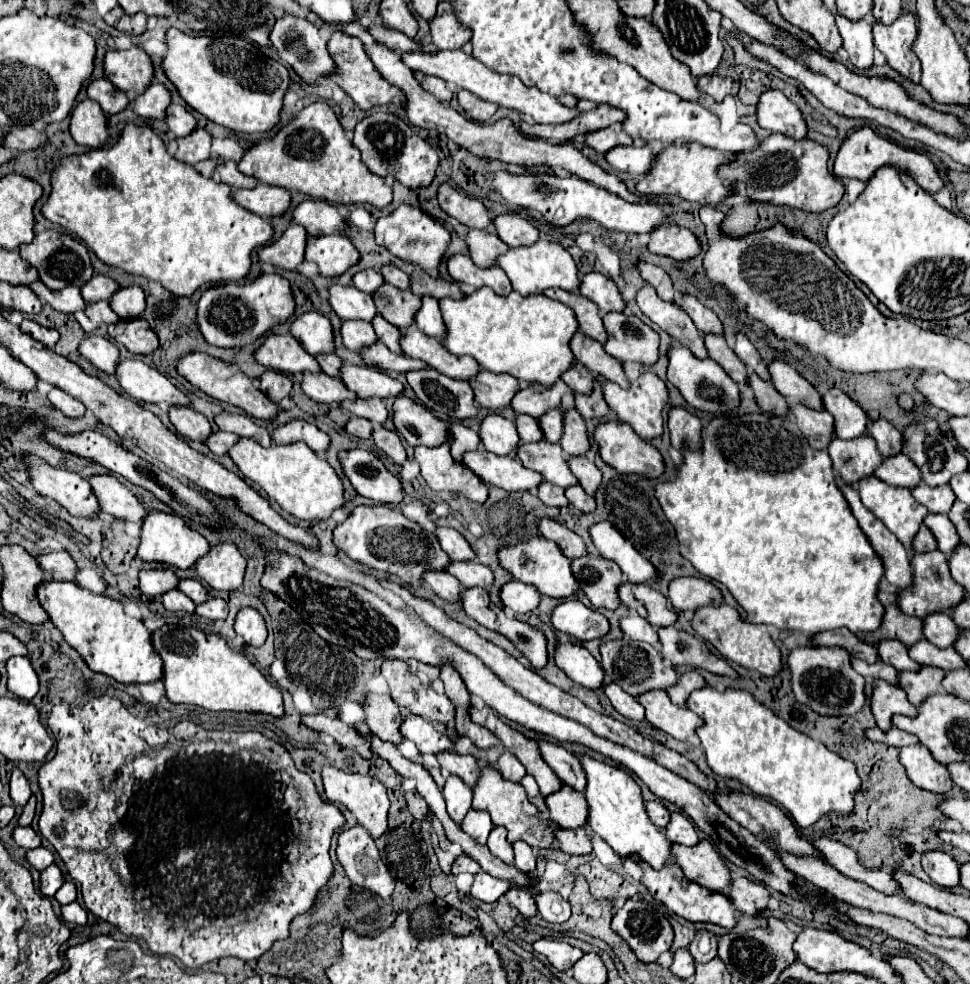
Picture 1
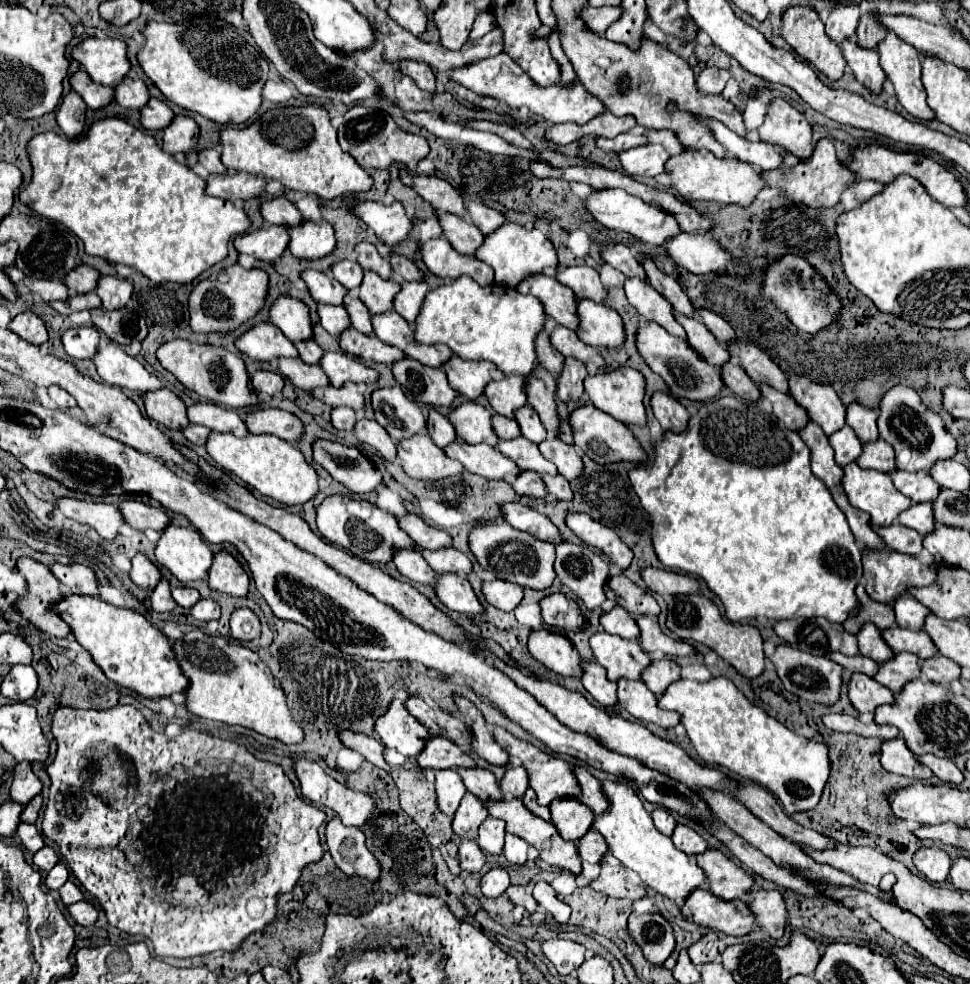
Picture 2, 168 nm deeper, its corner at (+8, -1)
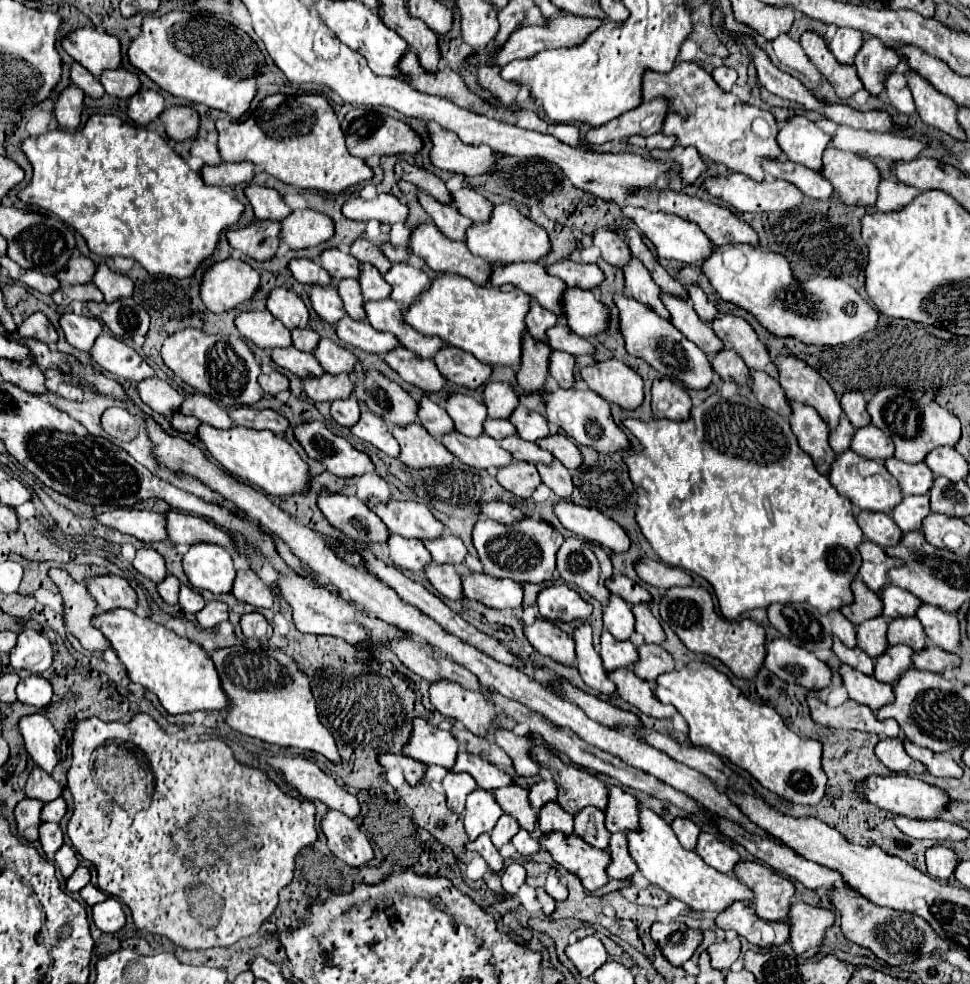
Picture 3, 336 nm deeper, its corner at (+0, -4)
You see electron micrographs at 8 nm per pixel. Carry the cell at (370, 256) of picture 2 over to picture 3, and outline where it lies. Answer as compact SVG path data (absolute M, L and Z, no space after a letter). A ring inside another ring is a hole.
M358 238L358 240L352 242L352 246L350 246L350 254L352 254L354 258L358 258L360 262L370 262L370 264L376 266L382 274L388 272L388 268L392 266L390 260L380 252L380 248L374 246L372 242L364 240L364 238Z

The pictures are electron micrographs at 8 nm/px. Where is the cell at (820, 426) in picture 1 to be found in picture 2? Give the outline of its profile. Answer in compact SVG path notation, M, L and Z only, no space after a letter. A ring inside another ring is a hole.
M760 385L760 391L762 391L762 397L768 399L772 403L772 409L774 409L774 415L790 429L790 431L796 431L800 433L804 429L804 425L808 425L810 417L808 417L808 411L802 409L802 405L796 405L796 401L790 397L790 395L784 395L768 385Z

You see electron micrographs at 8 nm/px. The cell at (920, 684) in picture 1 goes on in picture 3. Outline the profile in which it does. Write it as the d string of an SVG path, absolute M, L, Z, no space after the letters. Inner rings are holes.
M888 646L888 650L874 658L874 678L894 684L896 678L912 666L914 650L908 646Z

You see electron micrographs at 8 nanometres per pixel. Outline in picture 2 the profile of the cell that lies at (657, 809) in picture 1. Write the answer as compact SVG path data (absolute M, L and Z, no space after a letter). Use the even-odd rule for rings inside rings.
M660 807L656 811L652 811L652 821L654 821L656 829L660 833L664 833L664 835L672 835L672 829L676 827L674 815L670 811L666 811L666 809L660 809Z

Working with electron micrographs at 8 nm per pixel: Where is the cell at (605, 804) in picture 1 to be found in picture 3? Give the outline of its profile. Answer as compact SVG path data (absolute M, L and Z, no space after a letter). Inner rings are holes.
M640 806L640 824L642 824L642 832L628 832L628 840L630 840L630 854L636 860L638 870L646 880L660 886L670 896L682 900L686 906L690 906L696 912L720 914L734 902L748 904L754 900L754 892L748 886L744 886L736 876L716 872L696 852L686 850L678 842L670 824L644 806Z

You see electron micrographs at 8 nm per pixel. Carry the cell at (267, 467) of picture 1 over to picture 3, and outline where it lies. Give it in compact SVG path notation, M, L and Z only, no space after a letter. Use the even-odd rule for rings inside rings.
M200 424L196 436L204 442L204 446L214 456L214 460L218 460L224 466L224 470L228 470L230 474L242 480L248 480L250 484L260 486L266 494L286 496L308 490L308 480L310 480L308 464L282 436L276 436L270 430L252 430L242 426L220 430L208 424Z

